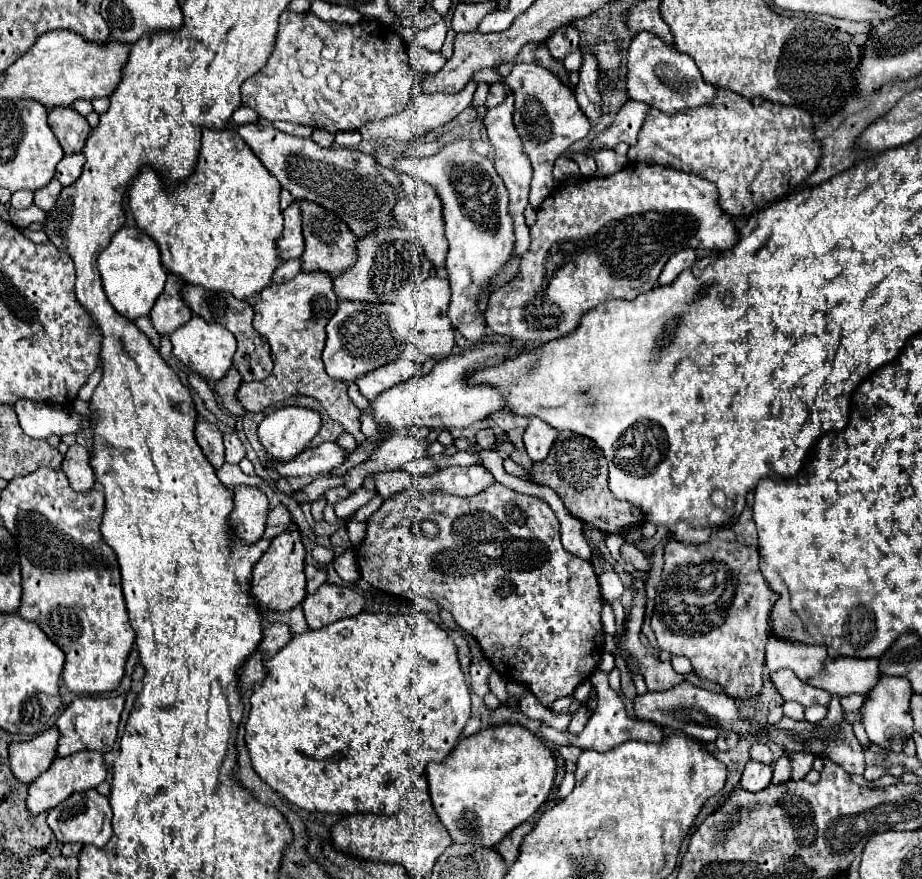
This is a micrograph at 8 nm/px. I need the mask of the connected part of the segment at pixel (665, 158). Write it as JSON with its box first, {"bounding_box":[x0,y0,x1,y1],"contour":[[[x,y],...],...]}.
{"bounding_box":[628,89,820,217],"contour":[[[718,89],[716,99],[708,107],[688,109],[676,115],[666,115],[658,109],[652,109],[648,119],[644,119],[642,131],[638,133],[638,143],[628,151],[628,157],[630,161],[636,159],[658,163],[664,167],[682,169],[684,173],[706,177],[718,185],[720,207],[730,217],[748,217],[756,209],[762,209],[768,203],[792,193],[794,187],[804,183],[804,179],[816,171],[816,163],[820,159],[820,141],[814,137],[814,121],[808,111],[772,103],[762,97],[754,97],[750,101],[728,89]]]}

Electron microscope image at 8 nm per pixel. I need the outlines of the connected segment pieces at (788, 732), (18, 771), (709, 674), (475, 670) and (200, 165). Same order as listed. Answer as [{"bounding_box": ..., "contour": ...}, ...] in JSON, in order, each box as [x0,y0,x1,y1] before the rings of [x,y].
[{"bounding_box":[752,695,864,775],"contour":[[[832,695],[830,703],[828,703],[828,715],[822,723],[818,725],[812,725],[808,721],[794,721],[794,719],[788,719],[784,717],[780,723],[776,725],[768,725],[766,723],[766,731],[768,733],[758,733],[758,735],[752,735],[752,739],[764,739],[764,741],[774,741],[776,745],[784,747],[784,749],[794,749],[794,751],[806,751],[806,753],[814,753],[814,755],[820,755],[820,753],[828,753],[828,757],[836,763],[840,763],[850,775],[862,775],[864,773],[864,749],[862,745],[858,743],[854,731],[852,731],[852,725],[846,723],[842,719],[842,707],[840,707],[840,697],[838,695]]]},{"bounding_box":[8,727,60,785],"contour":[[[50,727],[38,737],[32,737],[28,741],[10,743],[8,747],[10,769],[20,783],[30,785],[40,773],[44,773],[50,767],[50,763],[56,757],[58,737],[60,737],[58,729]]]},{"bounding_box":[652,491,778,699],"contour":[[[750,491],[748,493],[748,499],[746,499],[746,507],[744,511],[740,513],[740,517],[732,523],[732,525],[724,525],[720,527],[720,531],[712,533],[712,539],[710,543],[700,543],[700,545],[688,545],[688,543],[680,543],[678,539],[670,539],[664,547],[664,571],[662,571],[662,579],[658,583],[658,589],[656,589],[656,607],[654,607],[654,615],[652,615],[652,631],[656,633],[656,639],[658,639],[658,647],[660,649],[666,649],[670,651],[672,655],[682,655],[682,657],[688,657],[690,663],[692,663],[692,671],[696,673],[696,677],[704,679],[704,681],[712,681],[716,685],[720,685],[726,693],[730,695],[732,699],[754,699],[758,697],[760,689],[762,689],[762,669],[764,669],[764,643],[768,639],[768,621],[770,621],[770,611],[772,611],[772,605],[776,603],[778,595],[768,587],[768,583],[764,581],[760,569],[758,569],[758,541],[756,541],[756,525],[754,525],[754,519],[752,519],[752,499],[754,499],[754,493]]]},{"bounding_box":[470,661,492,697],"contour":[[[488,661],[470,665],[470,687],[480,697],[484,697],[490,691],[488,689],[488,675],[490,675],[490,671],[492,671],[492,667],[490,667]]]},{"bounding_box":[128,127,282,299],"contour":[[[202,127],[202,147],[194,173],[182,183],[168,189],[158,171],[154,171],[152,167],[142,167],[140,175],[136,175],[130,185],[128,205],[136,219],[136,225],[144,233],[152,235],[152,239],[158,243],[162,261],[170,261],[170,271],[178,273],[186,283],[202,285],[210,291],[228,291],[236,299],[248,299],[252,293],[262,291],[270,283],[274,269],[280,265],[280,257],[274,245],[274,239],[280,237],[282,231],[282,211],[278,207],[278,195],[280,183],[274,175],[270,175],[270,171],[260,163],[260,159],[236,131],[212,131],[208,127]]]}]

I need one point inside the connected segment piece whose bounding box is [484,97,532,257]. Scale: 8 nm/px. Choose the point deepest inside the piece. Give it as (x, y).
(511, 162)

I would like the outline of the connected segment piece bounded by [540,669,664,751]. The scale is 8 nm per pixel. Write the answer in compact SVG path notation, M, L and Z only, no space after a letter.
M598 669L598 671L590 677L590 681L592 681L592 685L594 685L594 689L596 689L596 693L598 693L598 707L594 709L594 713L592 713L588 725L584 727L584 731L578 733L578 735L572 735L572 733L568 733L568 731L561 732L546 723L542 723L540 733L542 733L542 737L545 740L556 745L576 745L576 747L580 747L580 749L594 749L594 751L610 751L610 749L622 745L622 743L628 741L628 739L646 741L646 743L656 743L656 745L660 745L660 743L664 741L664 731L662 731L662 727L658 727L656 723L638 721L638 719L632 719L632 717L626 715L626 709L624 709L622 699L620 699L618 693L612 691L610 685L608 685L608 673L606 673L606 671Z

